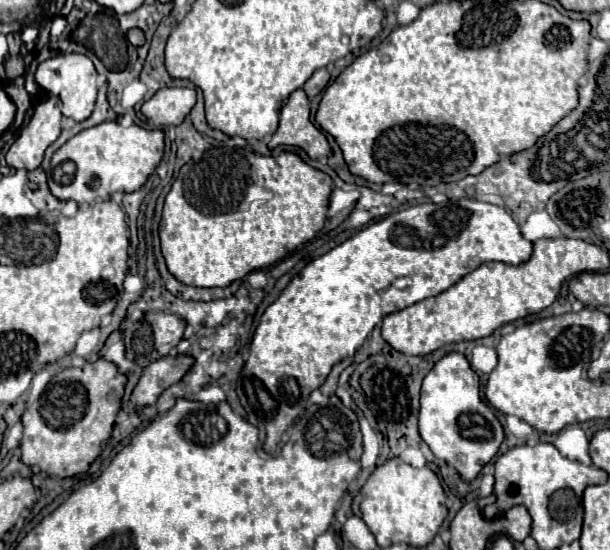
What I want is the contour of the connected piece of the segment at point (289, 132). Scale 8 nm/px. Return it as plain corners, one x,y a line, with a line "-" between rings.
304,90
290,94
286,106
280,112
280,126
268,146
276,148
282,144
302,148
314,160
330,152
326,136
310,122
310,102

